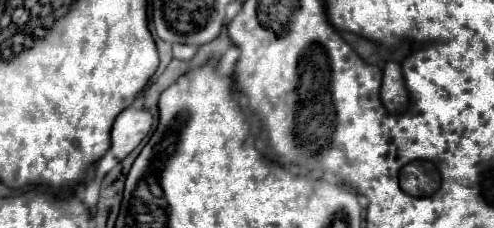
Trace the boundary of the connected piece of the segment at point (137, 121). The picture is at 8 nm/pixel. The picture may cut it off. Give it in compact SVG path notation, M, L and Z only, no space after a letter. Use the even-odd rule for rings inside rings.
M146 107L124 109L112 125L112 147L110 149L116 155L116 159L124 159L130 151L134 151L140 145L140 141L148 135L148 131L152 129L152 123L154 123L154 117Z

